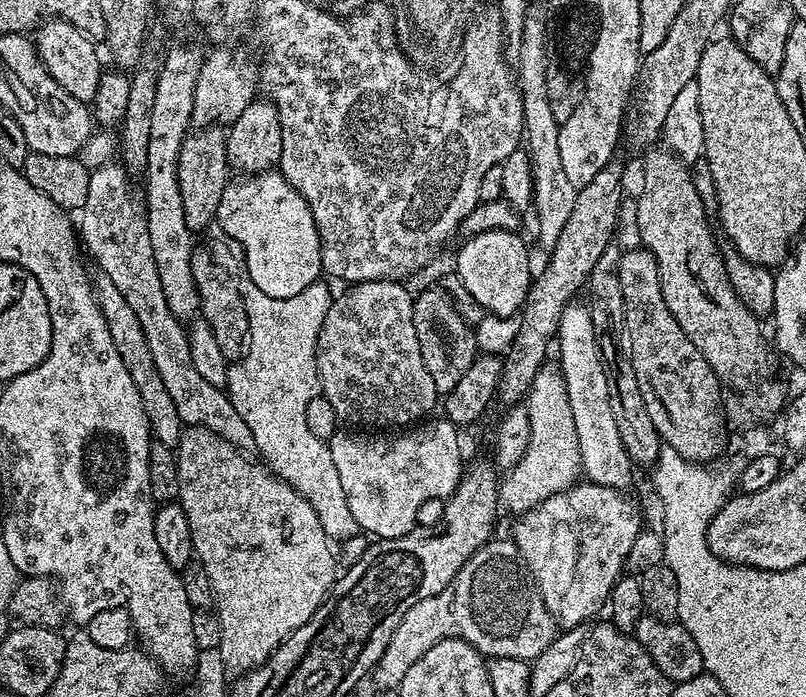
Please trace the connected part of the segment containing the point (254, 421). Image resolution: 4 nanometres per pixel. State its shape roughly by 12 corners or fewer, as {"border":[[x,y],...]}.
{"border":[[240,288],[249,346],[226,391],[329,541],[360,532],[308,425],[334,292]]}

